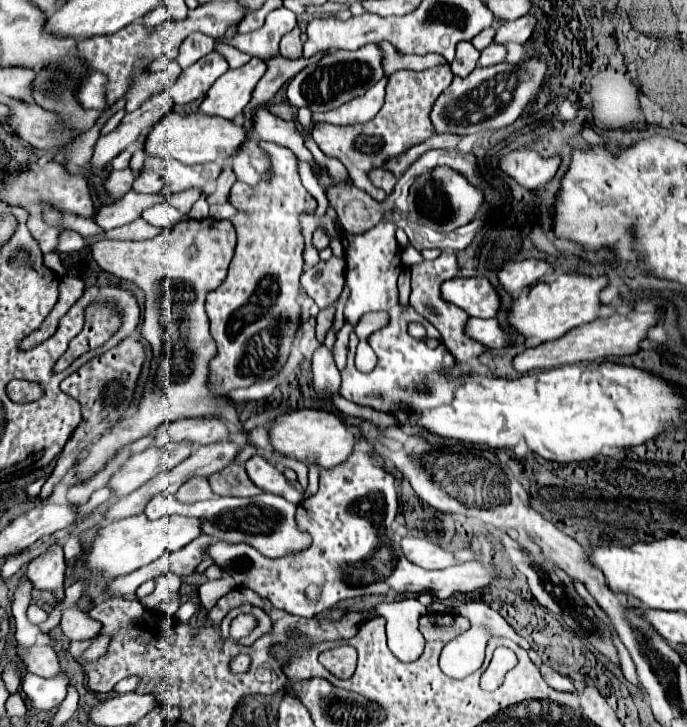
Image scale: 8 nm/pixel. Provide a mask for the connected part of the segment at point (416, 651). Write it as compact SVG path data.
M416 599L378 603L370 611L386 619L388 647L400 661L414 661L424 651L424 637L418 629L418 619L426 607Z

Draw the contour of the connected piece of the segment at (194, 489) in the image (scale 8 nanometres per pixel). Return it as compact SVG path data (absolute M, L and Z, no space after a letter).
M192 477L190 481L186 481L180 491L178 491L178 499L186 501L186 503L194 503L194 501L202 501L202 499L210 499L210 485L204 477Z

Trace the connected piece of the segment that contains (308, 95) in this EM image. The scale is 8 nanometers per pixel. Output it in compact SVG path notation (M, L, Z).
M378 43L364 45L358 51L334 49L334 51L326 51L320 61L304 67L288 83L286 97L294 107L308 107L312 113L324 113L348 103L354 97L364 95L382 77L384 77L384 69L382 69L382 53Z

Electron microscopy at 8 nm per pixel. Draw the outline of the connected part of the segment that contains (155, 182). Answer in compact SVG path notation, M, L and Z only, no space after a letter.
M144 169L138 175L138 179L134 181L134 189L138 193L160 193L164 189L164 185L166 185L164 179L158 173L150 171L150 169Z

